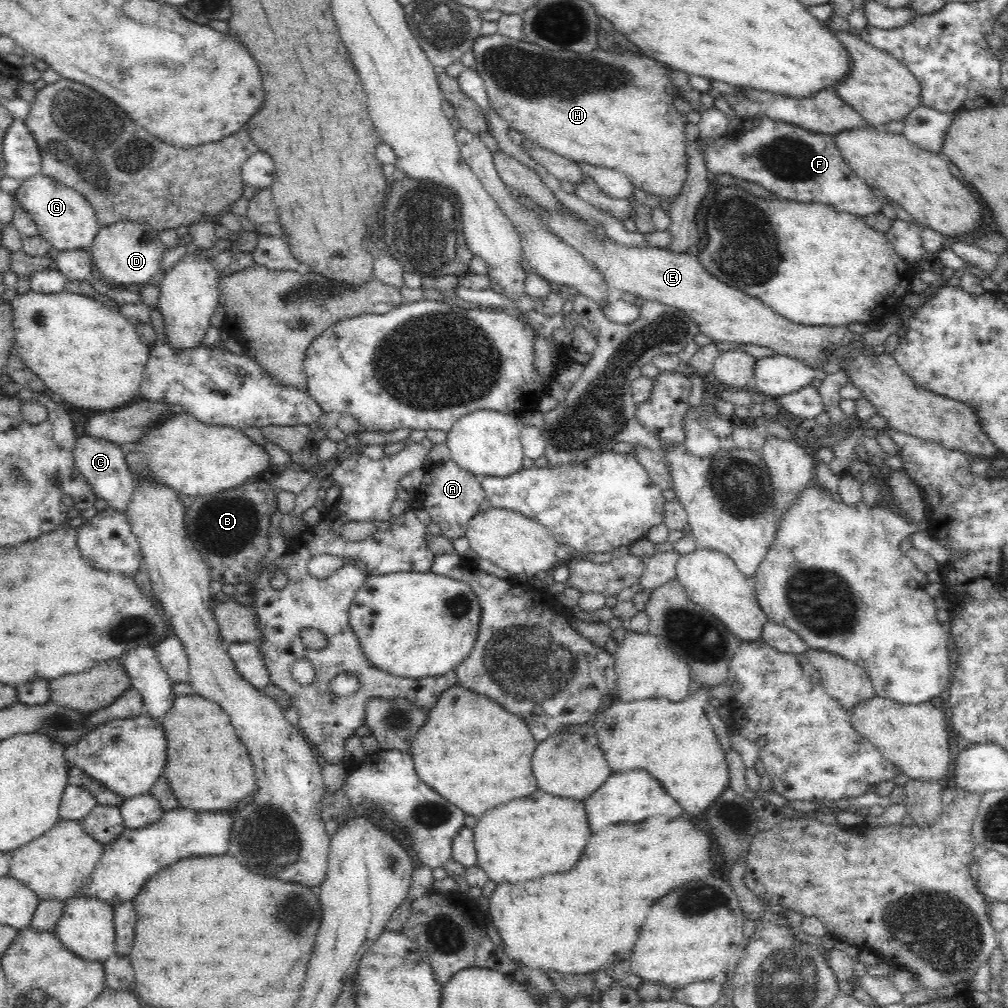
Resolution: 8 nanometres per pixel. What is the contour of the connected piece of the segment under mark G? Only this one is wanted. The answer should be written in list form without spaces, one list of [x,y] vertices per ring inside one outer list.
[[[34,175],[22,181],[20,188],[15,193],[15,198],[23,210],[33,218],[39,236],[46,240],[51,248],[54,247],[59,252],[91,251],[101,227],[93,206],[82,194],[50,177]]]

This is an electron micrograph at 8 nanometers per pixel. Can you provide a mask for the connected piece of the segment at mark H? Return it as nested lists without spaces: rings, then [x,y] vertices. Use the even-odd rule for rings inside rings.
[[[499,33],[481,35],[470,50],[474,56],[471,68],[484,81],[489,108],[506,121],[508,128],[574,162],[621,172],[635,187],[662,199],[674,199],[680,194],[686,180],[684,126],[688,120],[685,113],[672,105],[677,93],[666,77],[668,70],[663,63],[627,49],[622,49],[621,53],[598,49],[580,54],[570,50],[546,50],[538,44],[512,40]]]

